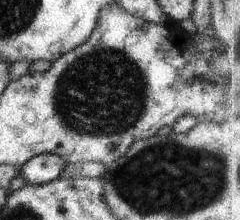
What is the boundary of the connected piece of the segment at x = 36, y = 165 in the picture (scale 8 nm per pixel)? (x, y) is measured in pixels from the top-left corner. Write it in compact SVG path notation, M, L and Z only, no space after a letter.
M44 153L31 158L19 167L19 174L31 185L39 185L60 177L65 166L63 158Z

